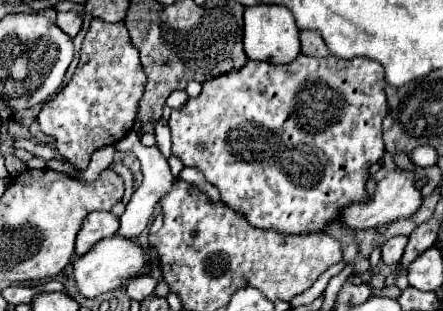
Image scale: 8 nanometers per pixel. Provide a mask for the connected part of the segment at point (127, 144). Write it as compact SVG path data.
M137 134L125 136L115 144L115 148L117 151L122 151L123 148L125 152L133 152L133 154L139 158L141 170L143 170L143 182L141 182L141 186L133 192L133 196L131 196L127 208L125 208L125 214L123 214L121 220L119 220L121 224L119 224L119 230L117 230L117 234L119 234L121 238L135 240L135 238L145 230L145 226L147 226L147 222L149 222L149 218L151 218L151 214L153 214L153 210L155 210L155 204L161 200L161 196L165 196L165 194L169 192L169 188L171 188L171 184L175 182L175 178L171 176L169 164L167 164L167 160L163 158L163 154L159 152L159 148L157 148L157 146L151 146L151 148L143 146L143 144L139 142L139 136L137 136Z

